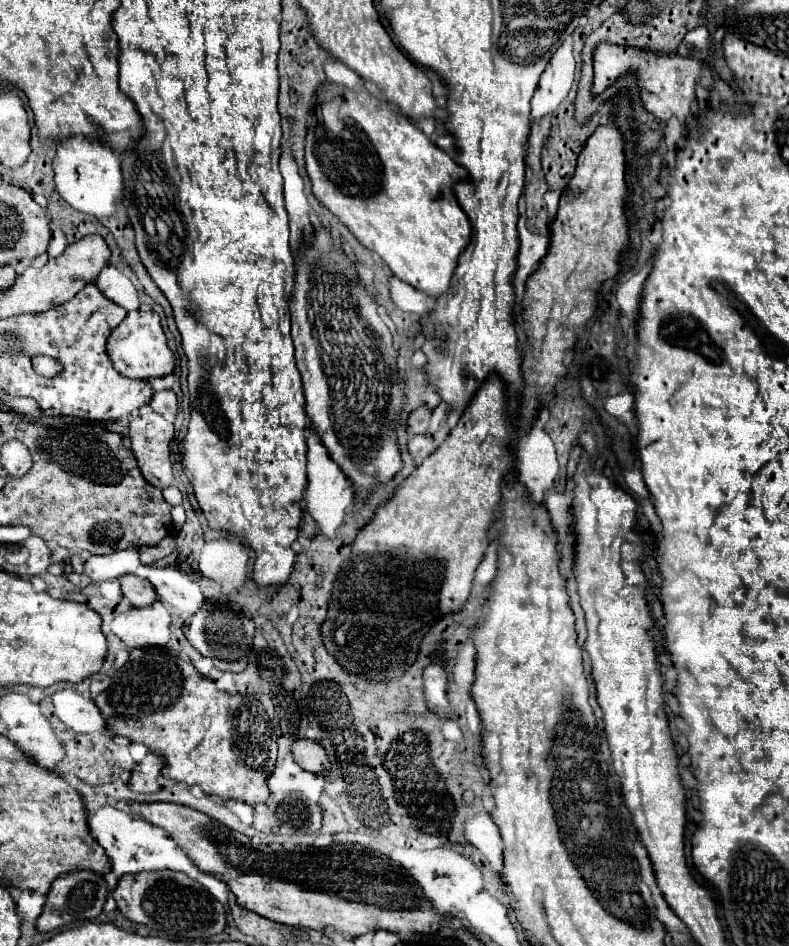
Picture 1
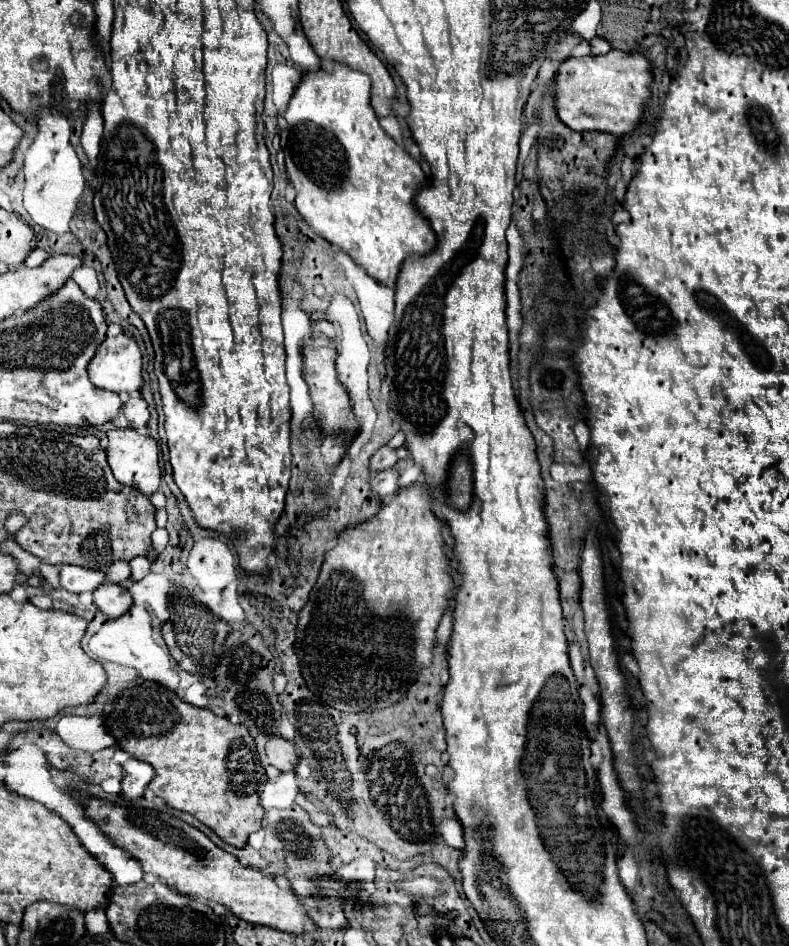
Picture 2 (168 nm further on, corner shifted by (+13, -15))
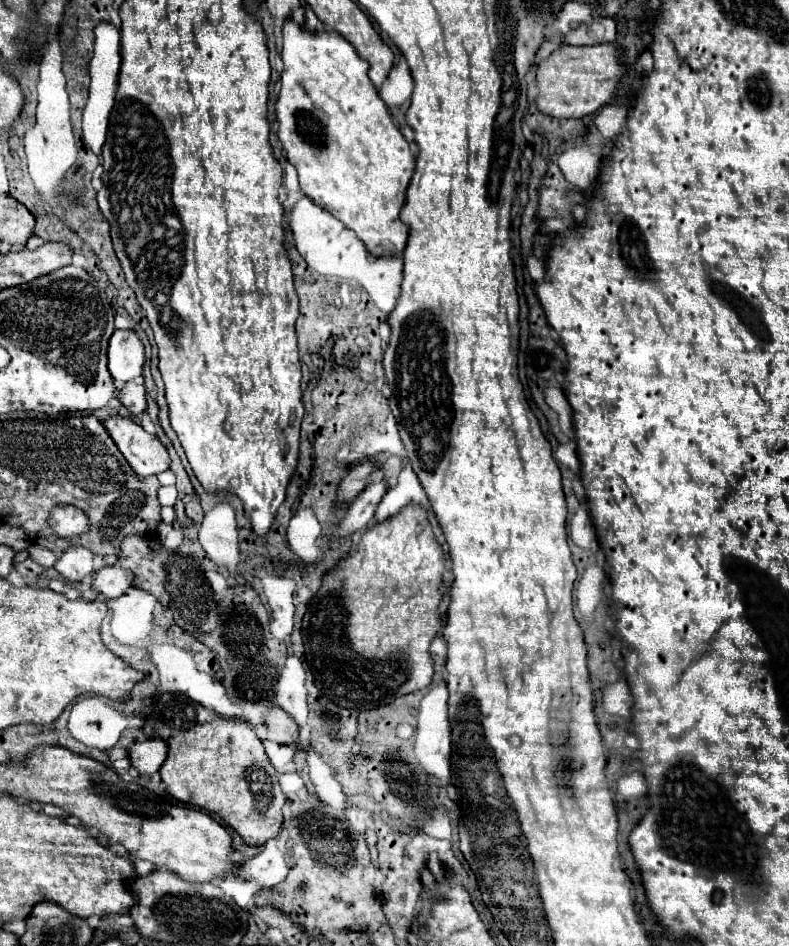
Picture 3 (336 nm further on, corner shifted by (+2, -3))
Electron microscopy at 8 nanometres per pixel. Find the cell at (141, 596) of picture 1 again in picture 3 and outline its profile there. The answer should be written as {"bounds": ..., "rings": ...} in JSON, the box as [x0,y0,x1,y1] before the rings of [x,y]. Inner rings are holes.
{"bounds":[93,564,133,598],"rings":[[[119,564],[105,566],[93,572],[93,588],[107,598],[123,596],[131,588],[131,582],[133,582],[133,572],[121,568]]]}

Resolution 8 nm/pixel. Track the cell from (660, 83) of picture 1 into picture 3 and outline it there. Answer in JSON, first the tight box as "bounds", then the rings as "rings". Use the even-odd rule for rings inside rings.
{"bounds":[537,44,625,118],"rings":[[[615,44],[563,46],[537,64],[537,108],[555,118],[587,118],[611,102],[625,66],[617,60]]]}

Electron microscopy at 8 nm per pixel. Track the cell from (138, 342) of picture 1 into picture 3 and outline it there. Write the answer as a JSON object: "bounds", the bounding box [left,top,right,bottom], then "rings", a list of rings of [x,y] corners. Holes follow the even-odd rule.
{"bounds":[109,330,145,384],"rings":[[[115,330],[109,340],[109,366],[115,384],[129,382],[143,372],[145,352],[133,330]]]}

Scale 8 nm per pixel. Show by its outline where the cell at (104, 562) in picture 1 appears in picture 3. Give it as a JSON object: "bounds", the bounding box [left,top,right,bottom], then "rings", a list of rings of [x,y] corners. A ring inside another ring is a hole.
{"bounds":[53,546,95,582],"rings":[[[73,546],[61,554],[61,558],[53,566],[65,580],[69,582],[79,582],[85,576],[91,576],[95,570],[93,564],[93,554],[87,548]]]}

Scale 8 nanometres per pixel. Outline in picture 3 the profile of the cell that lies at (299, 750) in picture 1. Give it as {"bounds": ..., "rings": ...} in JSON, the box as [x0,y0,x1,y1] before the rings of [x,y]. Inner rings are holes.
{"bounds":[265,706,299,744],"rings":[[[273,706],[269,708],[269,712],[265,712],[265,726],[267,726],[267,738],[277,744],[295,742],[299,736],[295,720],[279,706]]]}

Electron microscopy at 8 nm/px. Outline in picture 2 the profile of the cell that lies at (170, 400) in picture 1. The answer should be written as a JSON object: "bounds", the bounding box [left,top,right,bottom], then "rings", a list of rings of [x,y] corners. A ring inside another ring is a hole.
{"bounds":[122,398,150,428],"rings":[[[142,398],[126,400],[122,410],[124,410],[124,416],[126,416],[130,428],[144,428],[144,426],[148,426],[150,410],[148,410],[148,404]]]}

